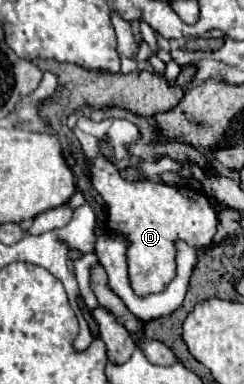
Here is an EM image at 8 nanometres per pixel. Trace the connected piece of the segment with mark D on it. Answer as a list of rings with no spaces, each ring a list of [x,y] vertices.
[[[97,157],[89,169],[91,183],[107,205],[107,225],[111,233],[127,241],[129,281],[139,297],[161,293],[175,277],[175,237],[183,237],[195,249],[203,249],[203,239],[213,239],[219,223],[215,203],[193,185],[167,185],[161,181],[127,181],[105,157]]]

